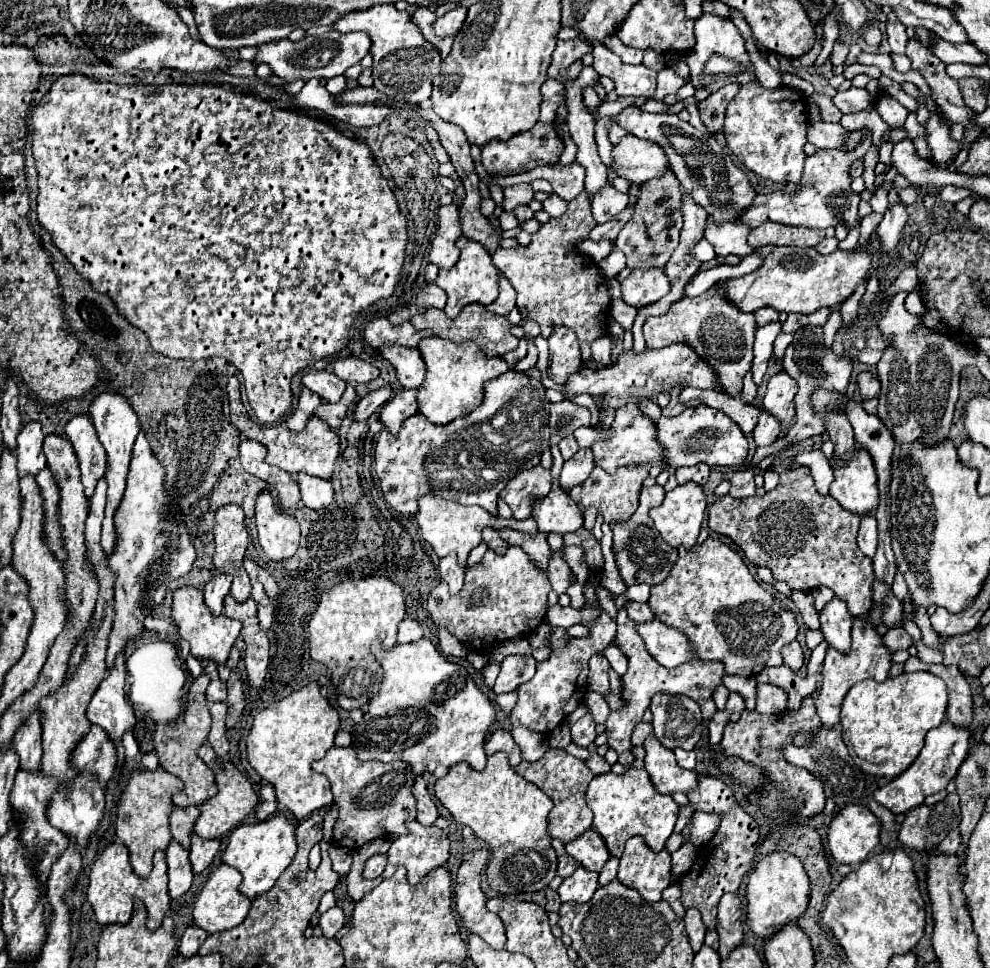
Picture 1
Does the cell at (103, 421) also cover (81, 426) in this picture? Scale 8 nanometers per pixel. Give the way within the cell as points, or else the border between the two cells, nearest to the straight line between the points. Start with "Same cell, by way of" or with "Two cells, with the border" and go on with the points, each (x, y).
Two cells, with the border (89, 415), (93, 428), (97, 433), (97, 440), (100, 440), (105, 451), (104, 478)

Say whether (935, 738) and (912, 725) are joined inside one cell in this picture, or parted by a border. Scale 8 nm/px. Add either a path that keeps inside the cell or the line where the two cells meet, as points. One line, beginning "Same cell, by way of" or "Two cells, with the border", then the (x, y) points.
Two cells, with the border (890, 780), (899, 777), (912, 765), (925, 745), (926, 733), (940, 725), (945, 719)

